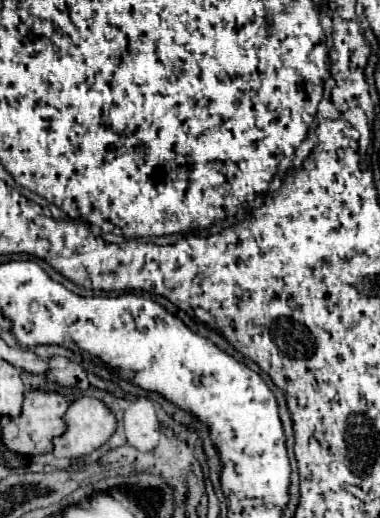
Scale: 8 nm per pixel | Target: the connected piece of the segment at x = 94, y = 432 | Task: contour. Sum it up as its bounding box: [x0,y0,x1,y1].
[52,396,116,458]

